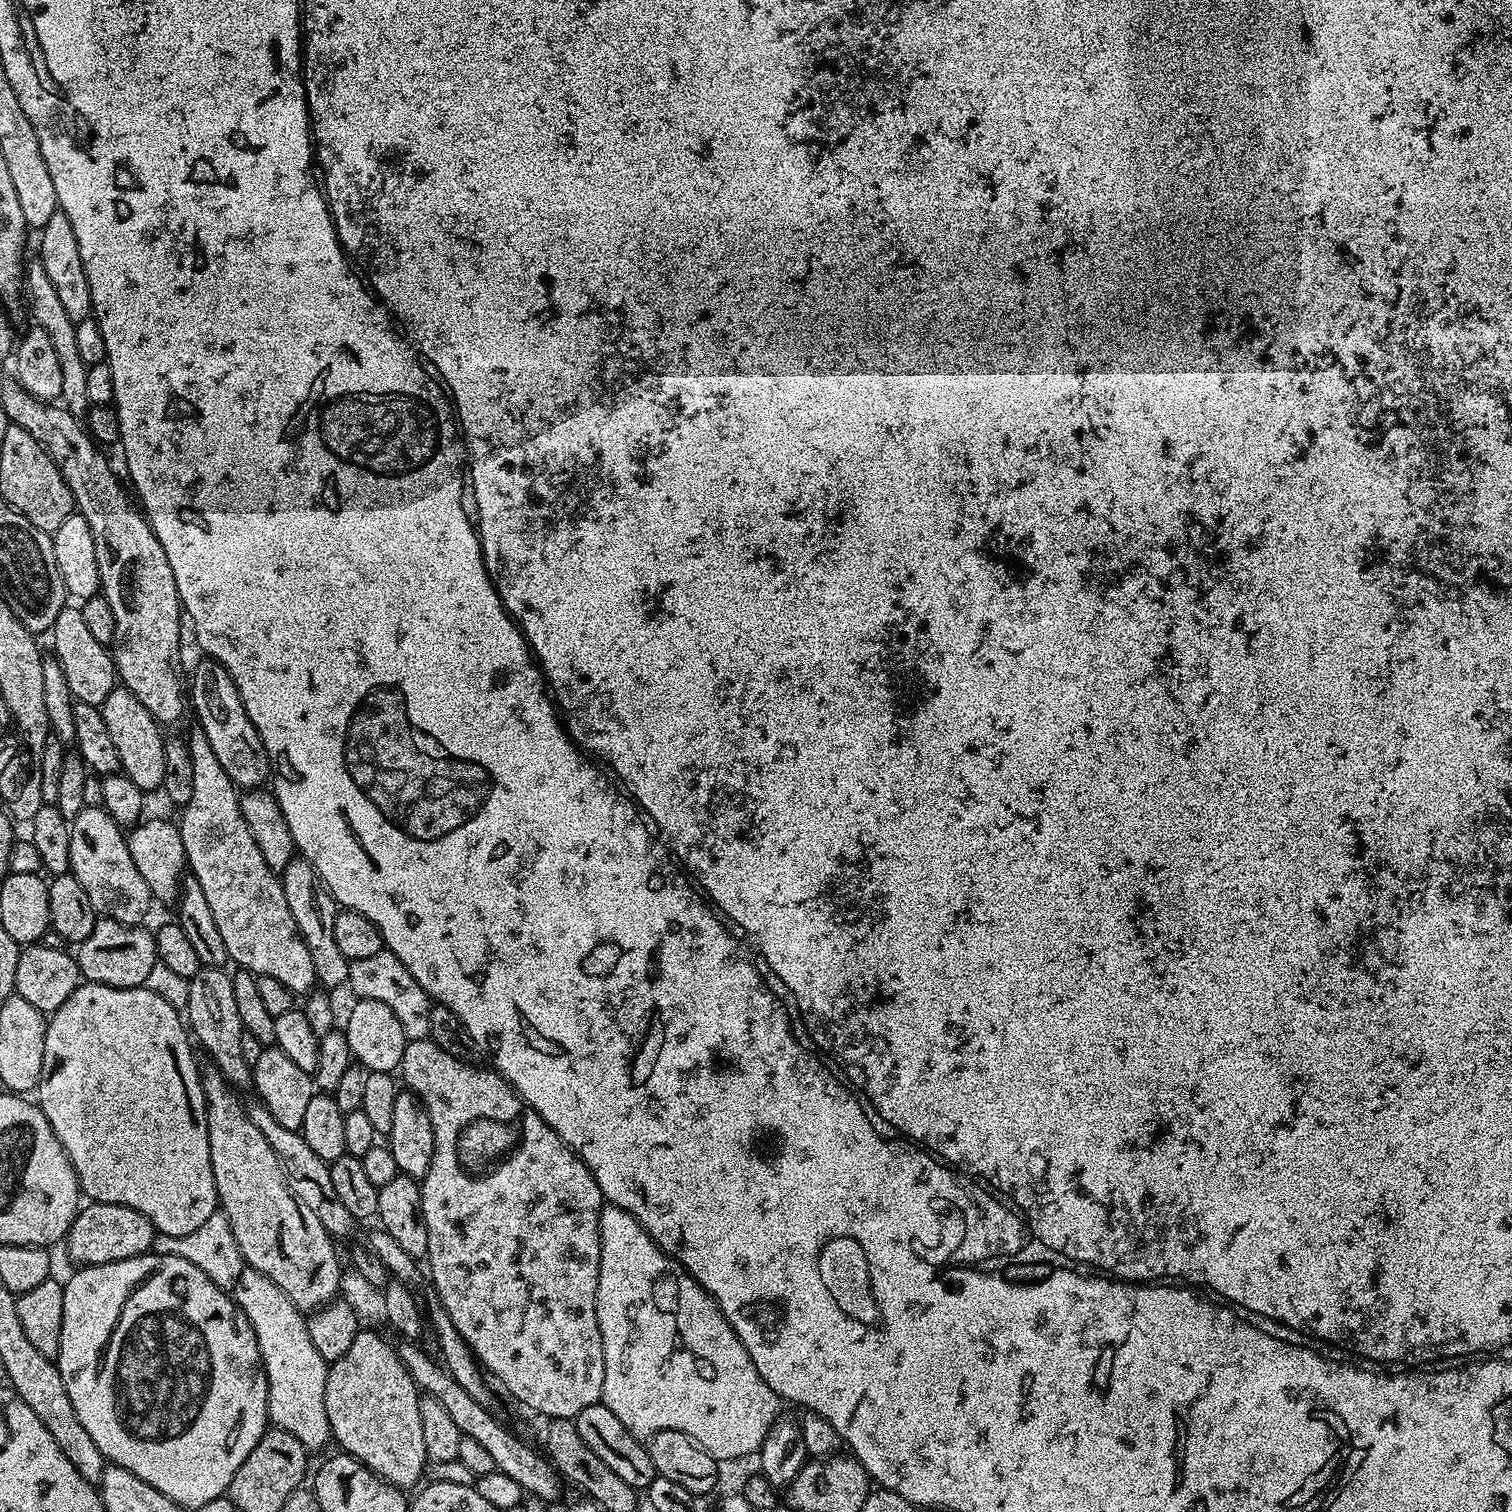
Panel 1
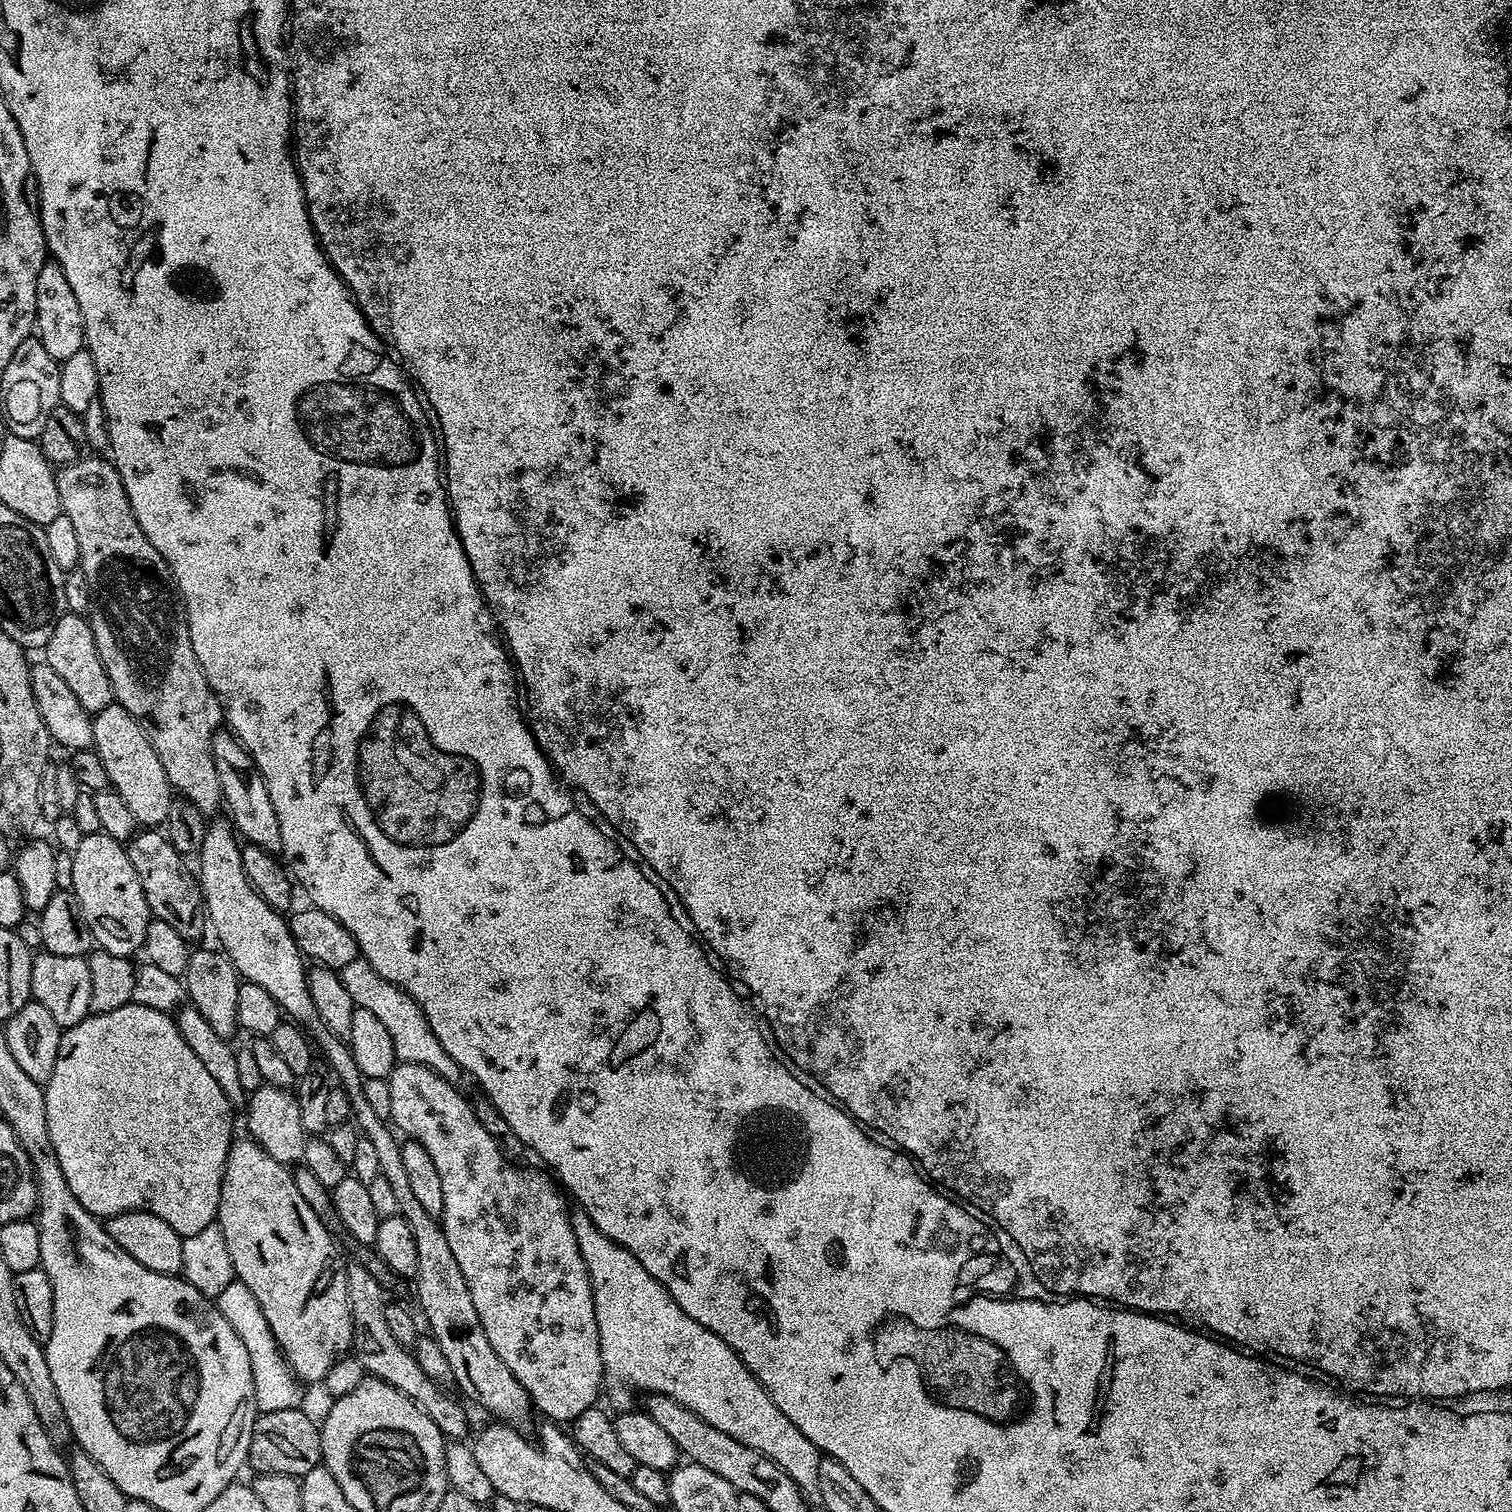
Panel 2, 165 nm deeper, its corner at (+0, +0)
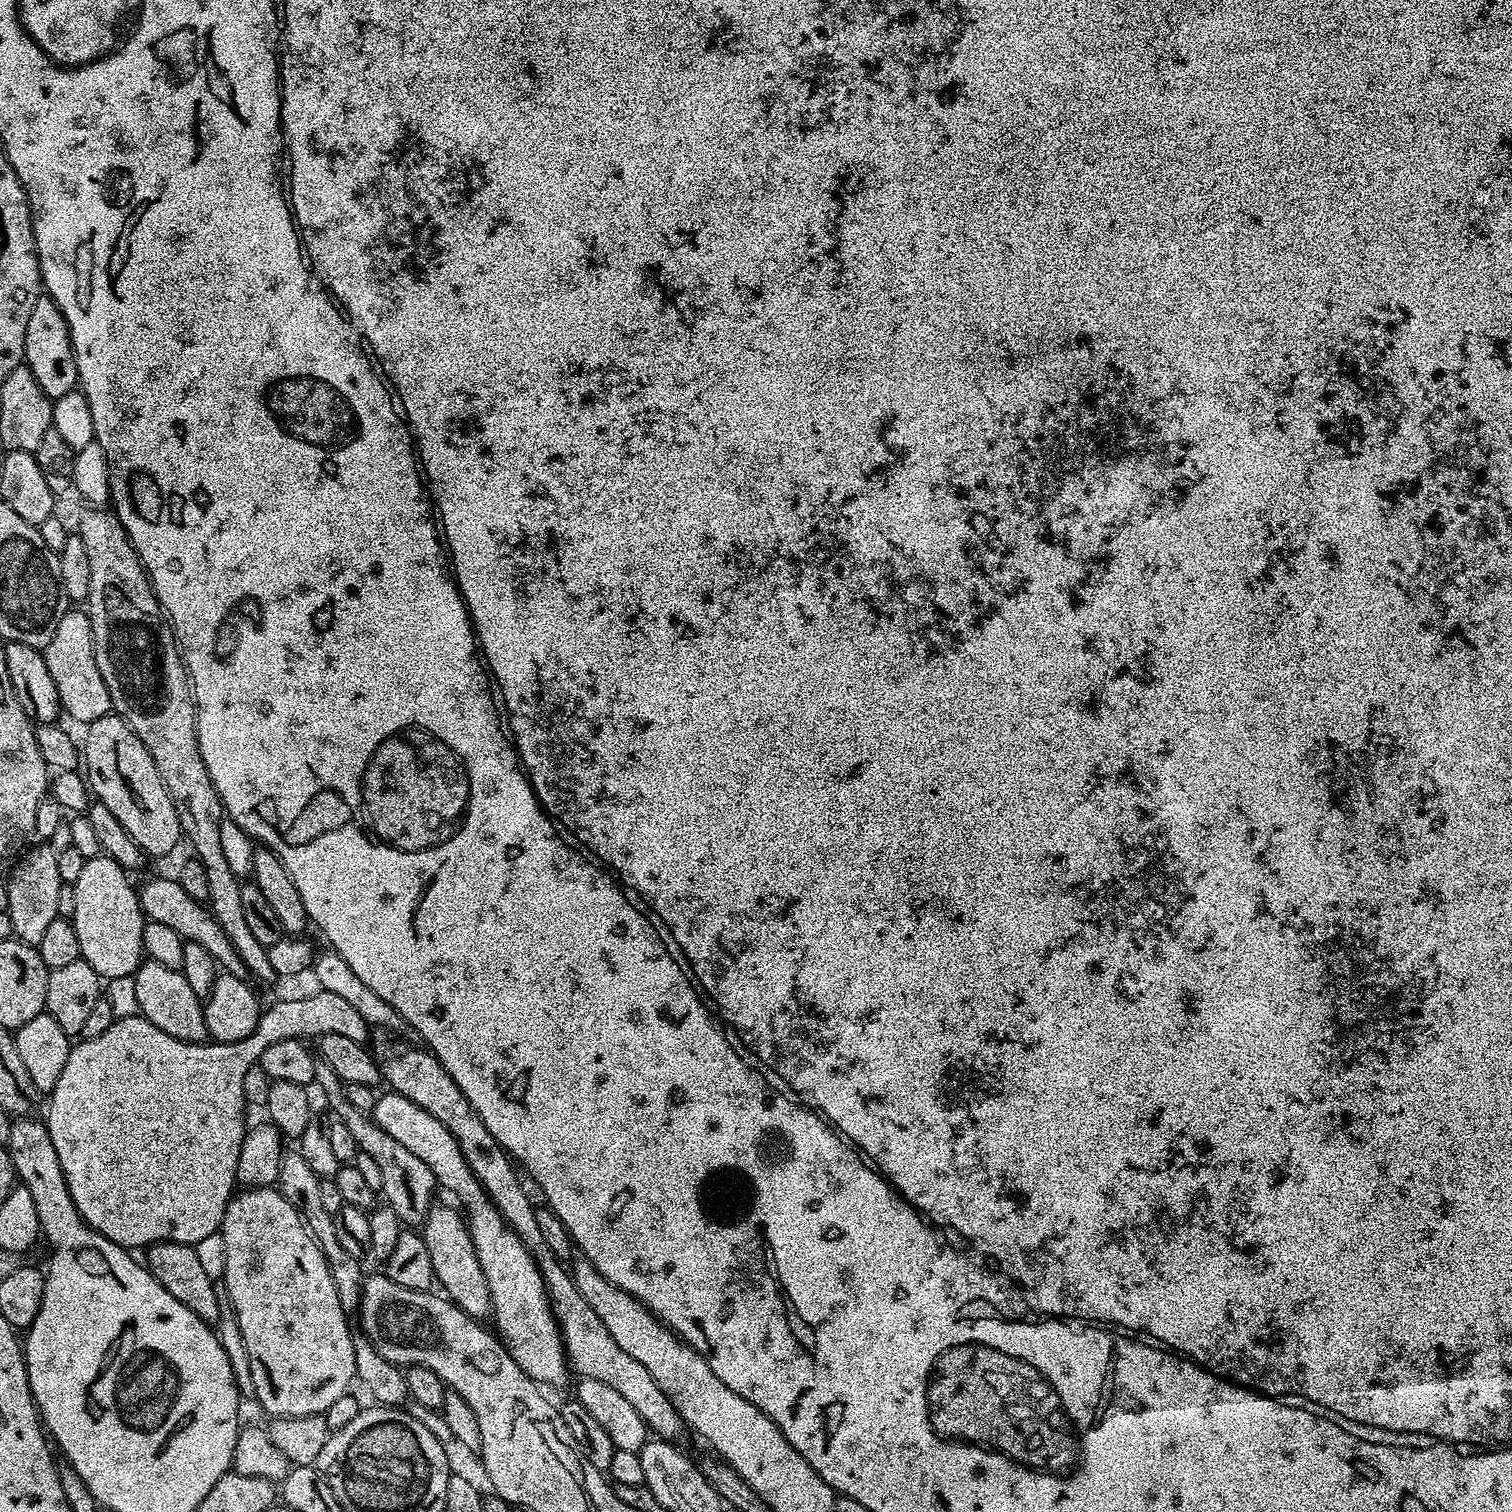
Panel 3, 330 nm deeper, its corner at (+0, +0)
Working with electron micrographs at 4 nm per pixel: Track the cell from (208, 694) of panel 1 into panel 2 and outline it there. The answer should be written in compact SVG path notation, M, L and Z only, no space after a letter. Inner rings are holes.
M216 730L212 733L212 753L214 754L214 766L218 770L218 782L220 783L220 794L223 807L228 807L226 813L231 827L235 829L247 843L254 846L262 846L262 850L273 854L282 849L282 826L278 822L278 814L274 814L274 802L270 802L270 790L266 790L266 782L258 770L258 766L252 760L252 756L240 745L239 740L227 730Z

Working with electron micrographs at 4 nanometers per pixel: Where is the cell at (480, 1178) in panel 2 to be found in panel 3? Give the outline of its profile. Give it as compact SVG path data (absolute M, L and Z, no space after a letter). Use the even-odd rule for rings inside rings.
M391 1090L385 1093L385 1096L383 1093L377 1099L370 1115L379 1128L390 1134L390 1138L402 1142L402 1146L406 1146L414 1158L422 1158L422 1162L430 1166L441 1189L453 1192L460 1199L459 1207L468 1222L470 1238L474 1242L482 1274L486 1274L486 1286L490 1290L492 1303L490 1316L491 1319L496 1319L495 1331L503 1340L510 1358L514 1358L521 1370L541 1386L562 1383L570 1376L570 1365L564 1354L560 1326L552 1312L552 1302L548 1299L548 1287L544 1284L536 1259L502 1218L492 1199L484 1193L484 1188L470 1170L454 1134L450 1134L450 1130L446 1130L446 1126L442 1126L434 1114L426 1114L426 1110L422 1110L422 1106L410 1098Z

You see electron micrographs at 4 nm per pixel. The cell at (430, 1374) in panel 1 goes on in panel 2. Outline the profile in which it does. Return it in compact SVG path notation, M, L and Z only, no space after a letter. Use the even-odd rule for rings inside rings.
M353 1262L347 1265L346 1274L346 1294L348 1295L348 1305L350 1306L350 1318L352 1319L352 1347L354 1359L364 1367L368 1376L377 1376L382 1382L394 1386L414 1406L418 1406L438 1426L438 1430L449 1441L460 1442L465 1439L468 1432L468 1416L464 1413L464 1408L452 1396L447 1396L445 1389L441 1385L435 1384L426 1374L422 1374L422 1366L418 1366L415 1355L409 1349L398 1346L398 1341L394 1339L394 1334L390 1334L390 1326L386 1326L386 1314L384 1306L384 1288L381 1277L370 1274L367 1266Z

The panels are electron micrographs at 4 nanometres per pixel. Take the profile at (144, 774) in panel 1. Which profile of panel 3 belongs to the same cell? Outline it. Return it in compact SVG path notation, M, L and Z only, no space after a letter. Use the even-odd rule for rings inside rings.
M109 714L98 718L94 723L87 725L84 736L84 744L82 740L82 768L86 773L86 783L90 789L91 795L95 797L99 803L106 806L106 810L110 810L110 814L114 814L114 818L118 818L120 825L126 830L126 834L130 834L130 838L134 838L134 842L138 842L138 846L144 852L145 857L164 856L167 852L172 852L176 848L176 843L181 843L182 833L180 823L178 822L178 814L174 802L170 798L170 794L166 790L166 786L162 782L162 774L158 774L158 766L154 766L154 758L150 758L150 754L146 750L144 743L138 738L138 734L134 734L134 730L128 725L128 721L122 716Z

